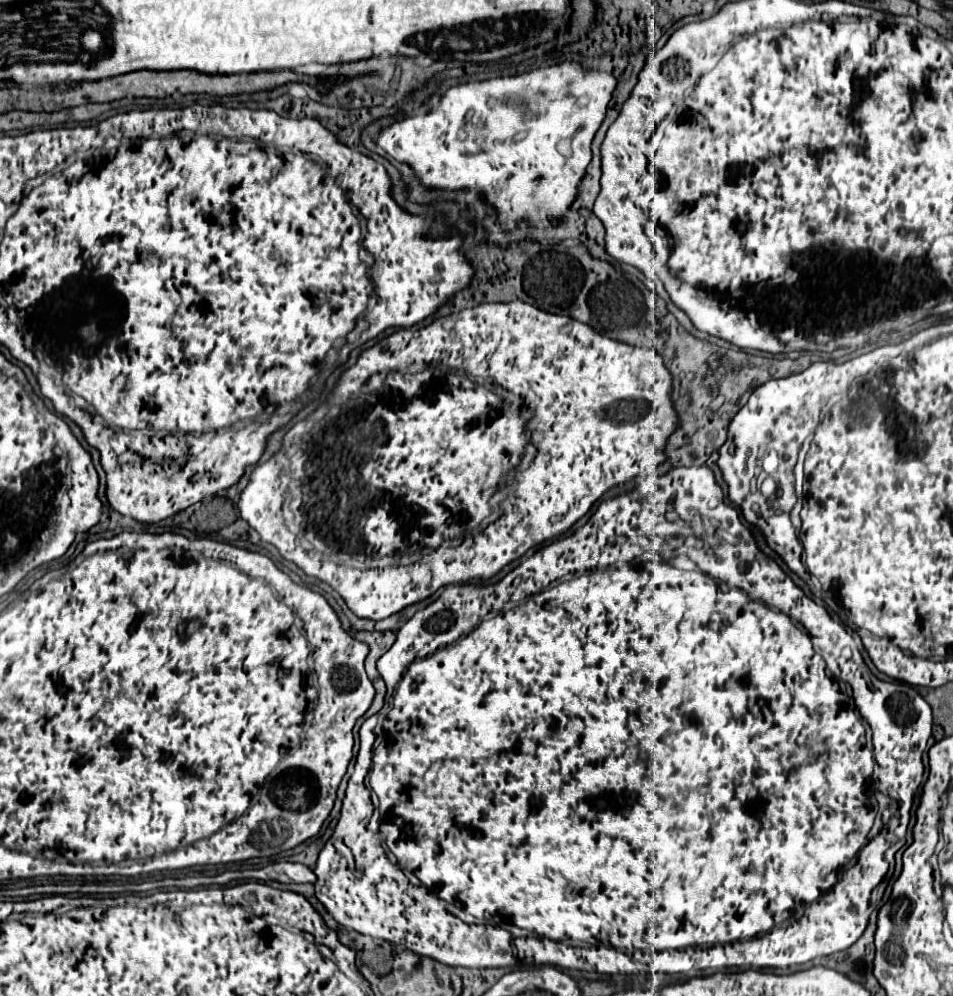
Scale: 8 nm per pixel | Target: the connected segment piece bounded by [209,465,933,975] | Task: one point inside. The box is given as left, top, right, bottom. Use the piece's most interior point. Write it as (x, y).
(651, 756)

